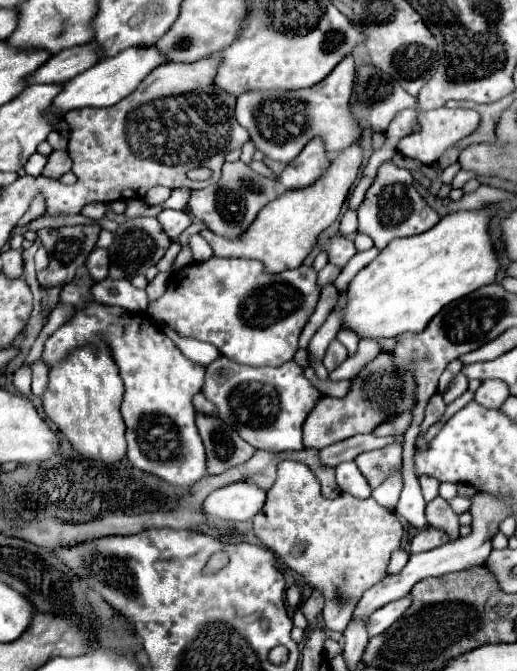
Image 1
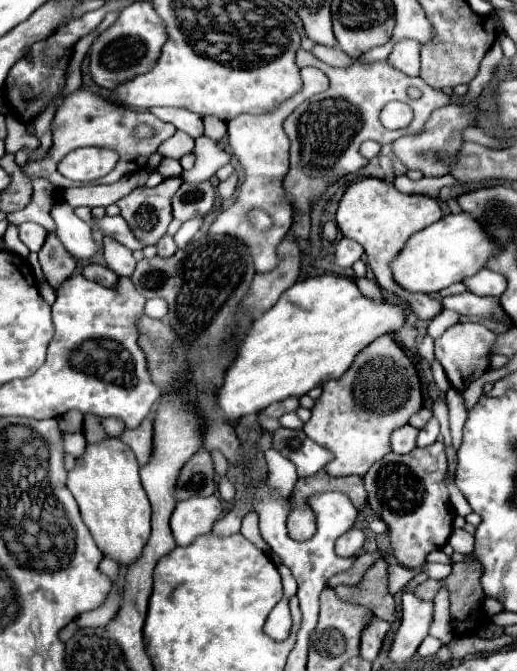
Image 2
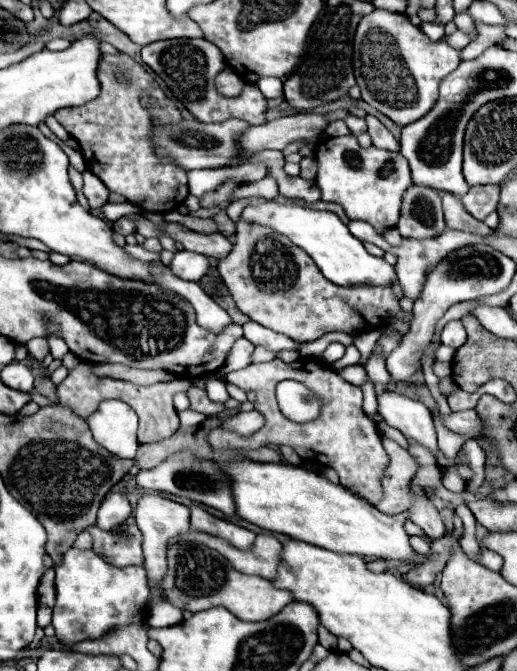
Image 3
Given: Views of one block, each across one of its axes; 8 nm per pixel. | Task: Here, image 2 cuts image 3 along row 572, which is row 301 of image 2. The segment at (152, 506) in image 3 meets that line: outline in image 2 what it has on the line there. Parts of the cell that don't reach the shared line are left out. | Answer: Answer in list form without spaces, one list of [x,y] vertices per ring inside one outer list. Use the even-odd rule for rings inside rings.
[[[160,298],[148,300],[146,302],[146,316],[154,318],[154,320],[164,320],[164,316],[168,313],[168,304]]]

